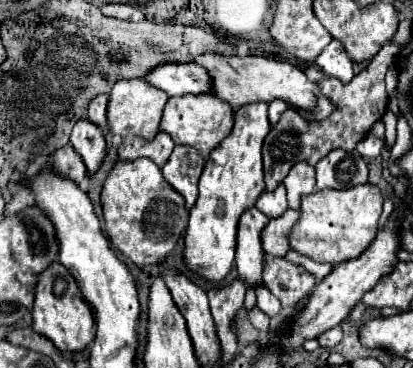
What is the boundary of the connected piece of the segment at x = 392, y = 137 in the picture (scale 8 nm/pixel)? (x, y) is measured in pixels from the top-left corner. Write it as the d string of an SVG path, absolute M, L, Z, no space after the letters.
M387 110L382 120L385 124L386 143L392 147L396 140L397 118L390 110Z

